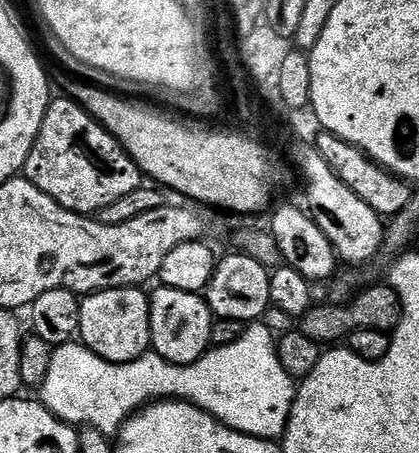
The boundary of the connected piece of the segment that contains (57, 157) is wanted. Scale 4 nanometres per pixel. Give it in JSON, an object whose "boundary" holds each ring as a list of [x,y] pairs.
{"boundary":[[[65,95],[51,100],[44,123],[40,123],[40,135],[32,143],[24,176],[56,203],[83,215],[96,215],[108,203],[129,195],[144,183],[142,172],[117,139]]]}

